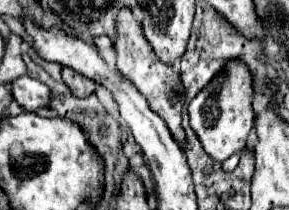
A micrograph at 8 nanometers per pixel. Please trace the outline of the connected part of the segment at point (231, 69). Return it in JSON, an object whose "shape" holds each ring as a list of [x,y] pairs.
{"shape":[[[232,60],[226,64],[224,72],[216,76],[192,102],[188,108],[190,124],[196,130],[206,154],[216,160],[224,162],[232,154],[240,154],[246,148],[248,134],[254,126],[254,112],[252,112],[252,82],[248,68]]]}

